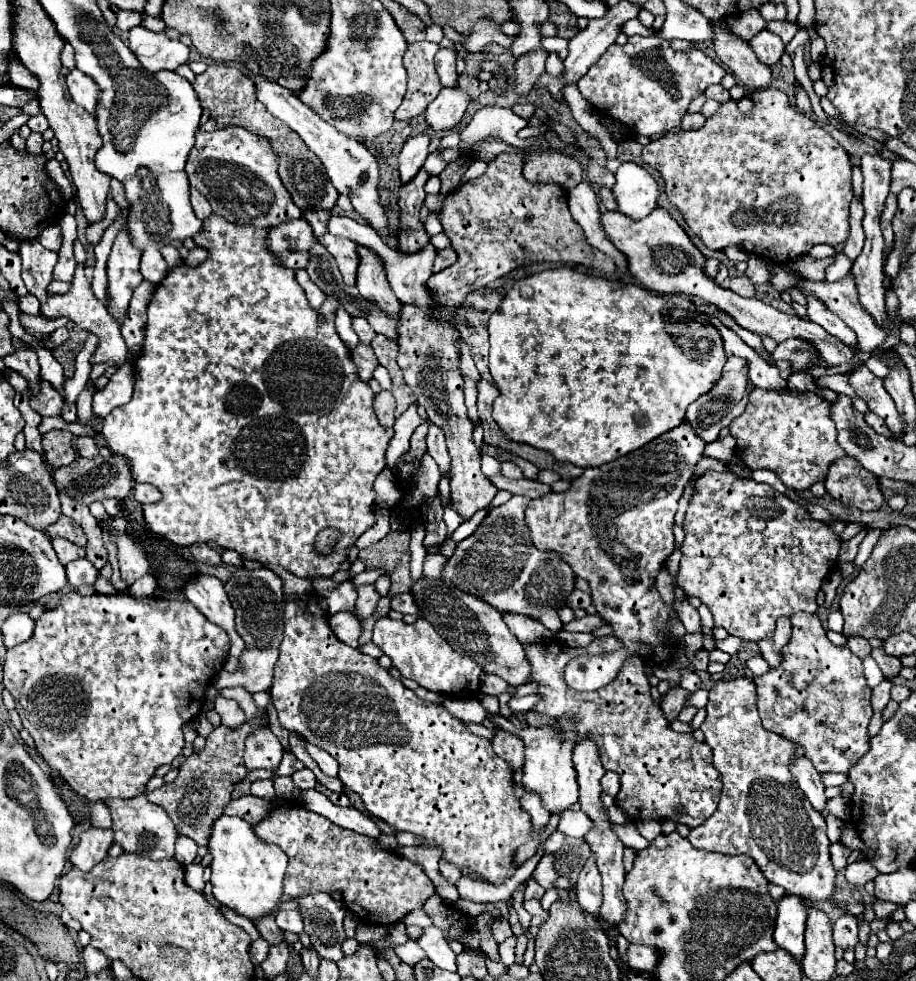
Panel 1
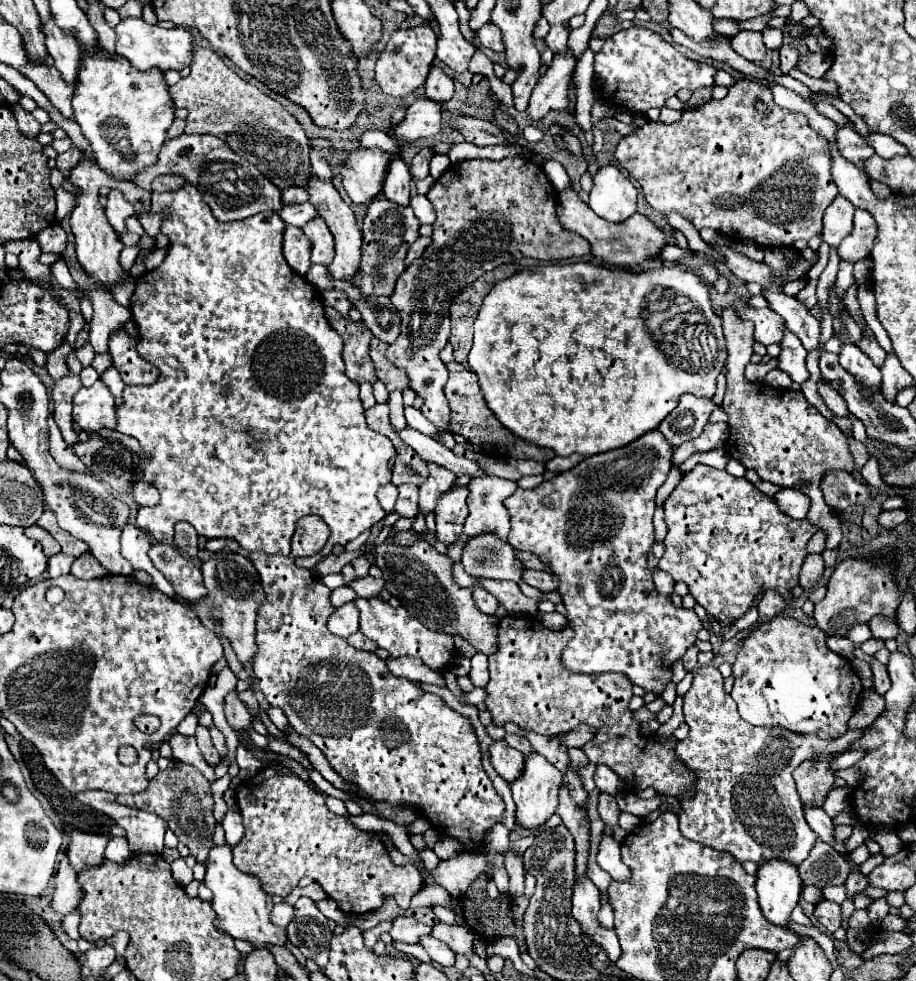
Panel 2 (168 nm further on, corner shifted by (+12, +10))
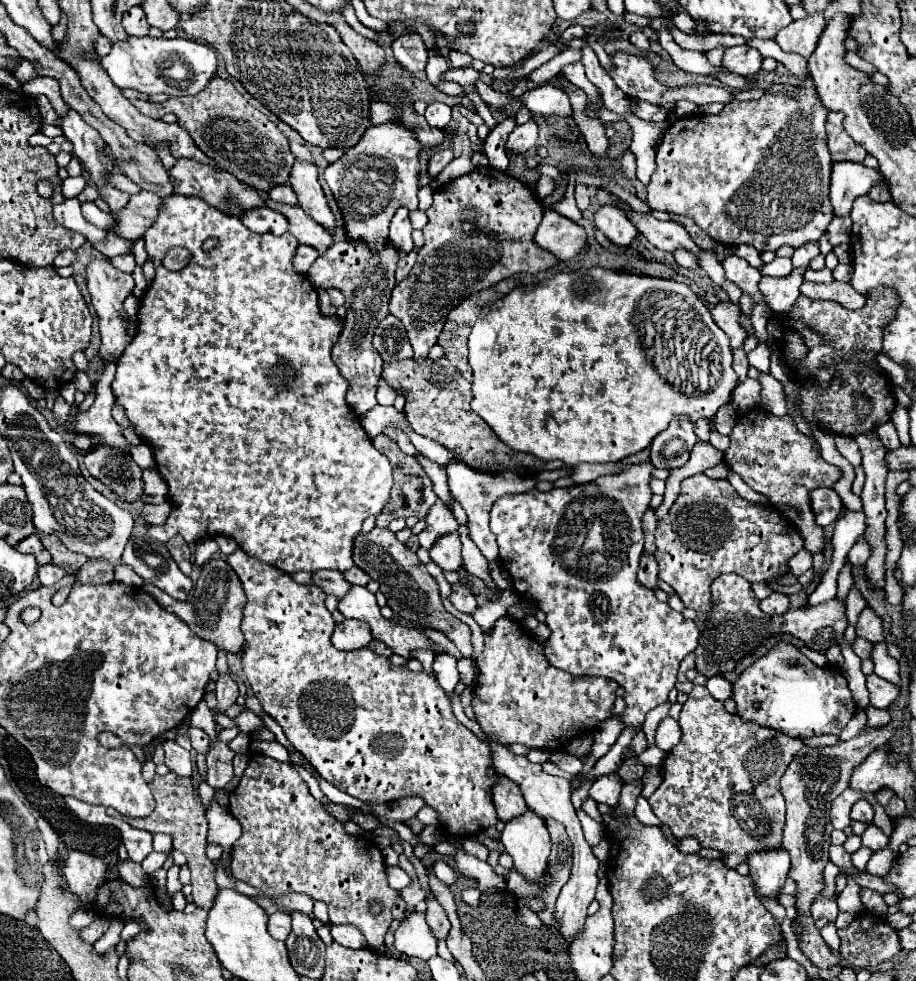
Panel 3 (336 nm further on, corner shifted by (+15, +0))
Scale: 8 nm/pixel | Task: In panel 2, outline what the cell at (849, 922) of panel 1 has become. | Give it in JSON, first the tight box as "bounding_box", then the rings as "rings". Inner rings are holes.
{"bounding_box":[815,901,841,933],"rings":[[[819,901],[815,905],[815,917],[825,927],[825,933],[833,933],[841,927],[841,907],[833,901]]]}

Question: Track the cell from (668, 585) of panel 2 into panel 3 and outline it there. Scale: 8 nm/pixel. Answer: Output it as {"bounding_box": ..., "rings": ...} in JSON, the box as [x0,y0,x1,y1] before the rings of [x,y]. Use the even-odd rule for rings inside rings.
{"bounding_box":[638,555,658,591],"rings":[[[642,555],[638,579],[640,579],[640,583],[642,583],[644,587],[648,587],[648,589],[652,589],[652,591],[658,587],[658,563],[656,563],[654,557]]]}

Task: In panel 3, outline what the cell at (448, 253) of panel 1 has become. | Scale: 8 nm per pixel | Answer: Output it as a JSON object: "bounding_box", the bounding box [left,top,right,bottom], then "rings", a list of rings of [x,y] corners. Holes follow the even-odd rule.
{"bounding_box":[396,251,416,281],"rings":[[[410,251],[408,255],[402,255],[402,257],[400,257],[398,269],[396,269],[396,279],[398,279],[398,281],[402,281],[402,279],[410,273],[414,261],[416,261],[416,251]]]}

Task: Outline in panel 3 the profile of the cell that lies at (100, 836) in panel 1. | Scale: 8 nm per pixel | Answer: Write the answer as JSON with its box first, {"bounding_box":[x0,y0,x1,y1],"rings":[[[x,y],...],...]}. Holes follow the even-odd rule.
{"bounding_box":[62,851,106,907],"rings":[[[68,851],[62,873],[70,885],[70,891],[78,895],[86,907],[90,907],[98,887],[104,883],[106,863],[100,857],[82,851]]]}

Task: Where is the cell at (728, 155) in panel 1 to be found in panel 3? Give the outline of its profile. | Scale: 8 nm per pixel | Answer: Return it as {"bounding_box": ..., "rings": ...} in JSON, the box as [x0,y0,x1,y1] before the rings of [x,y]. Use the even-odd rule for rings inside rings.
{"bounding_box":[646,87,834,253],"rings":[[[800,87],[796,99],[790,99],[786,95],[766,93],[764,97],[756,99],[756,101],[732,101],[732,103],[724,105],[724,109],[718,115],[682,117],[682,119],[670,123],[668,131],[662,137],[662,143],[656,149],[656,165],[658,167],[656,167],[656,173],[652,175],[650,183],[646,185],[646,203],[654,211],[664,209],[668,213],[690,217],[698,227],[702,227],[714,241],[718,241],[722,245],[750,243],[762,253],[762,251],[778,251],[782,245],[790,245],[790,247],[798,249],[804,243],[818,241],[834,217],[830,197],[828,197],[832,159],[830,159],[830,151],[826,147],[826,115],[828,115],[828,111],[824,107],[820,107],[820,99],[818,99],[814,87]]]}

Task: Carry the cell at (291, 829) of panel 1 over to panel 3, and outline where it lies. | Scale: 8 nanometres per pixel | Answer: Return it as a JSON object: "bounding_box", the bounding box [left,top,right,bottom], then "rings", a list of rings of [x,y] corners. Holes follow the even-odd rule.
{"bounding_box":[230,755,402,949],"rings":[[[252,755],[238,787],[230,793],[230,813],[242,825],[242,837],[232,847],[236,879],[260,889],[264,899],[304,893],[314,901],[324,901],[332,925],[358,927],[372,949],[384,945],[392,907],[402,897],[386,881],[380,849],[348,835],[344,825],[310,795],[308,785],[290,763]],[[372,901],[380,903],[378,913],[370,913]]]}

